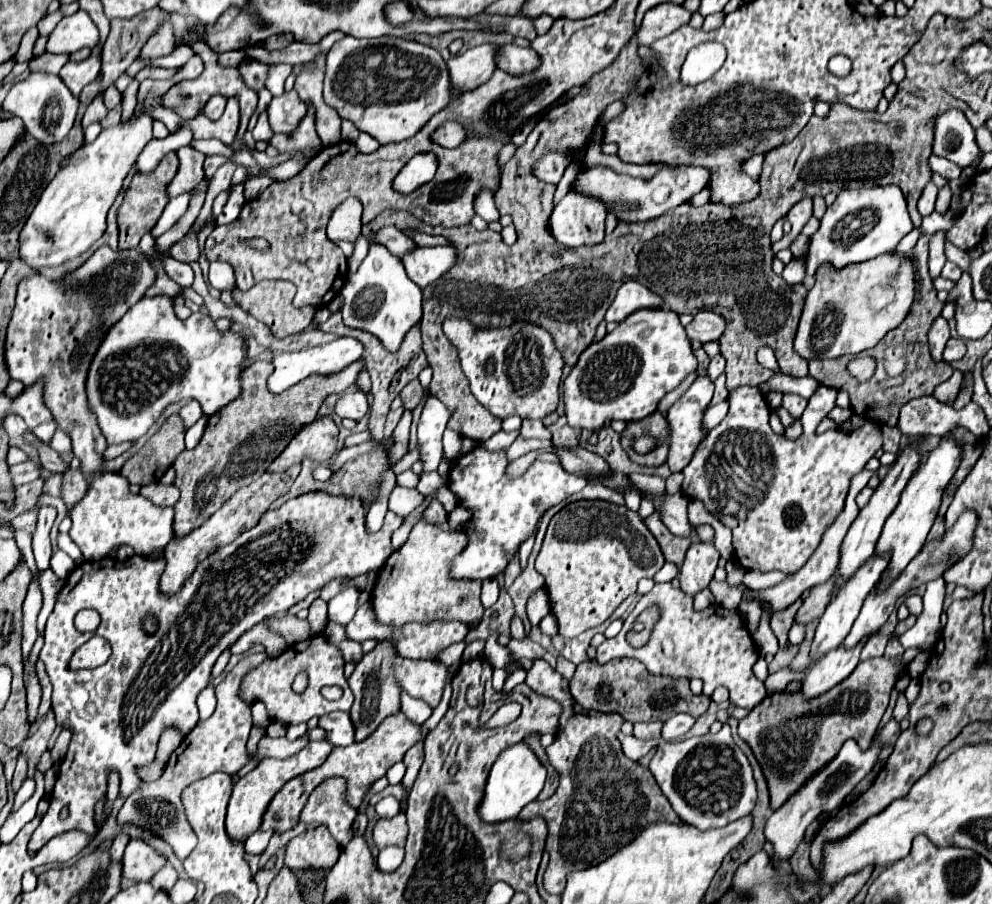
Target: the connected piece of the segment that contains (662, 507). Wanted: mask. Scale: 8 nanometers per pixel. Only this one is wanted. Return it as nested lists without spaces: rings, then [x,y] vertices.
[[[640,491],[640,497],[642,499],[648,499],[654,503],[654,509],[660,513],[662,517],[662,523],[674,533],[674,535],[680,535],[680,537],[694,537],[695,529],[690,525],[688,521],[687,507],[689,500],[682,493],[674,493],[674,495],[668,495],[666,491],[656,495],[656,493],[650,493],[650,491]]]

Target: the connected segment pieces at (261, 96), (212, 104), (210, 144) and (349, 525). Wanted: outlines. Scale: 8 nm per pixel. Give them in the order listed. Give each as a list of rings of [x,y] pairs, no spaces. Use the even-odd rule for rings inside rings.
[[[260,89],[260,91],[258,91],[258,107],[256,107],[256,111],[254,111],[254,115],[252,115],[250,123],[248,123],[248,131],[252,131],[252,129],[254,129],[254,125],[256,125],[258,117],[260,117],[260,113],[268,107],[270,99],[272,99],[272,95],[270,95],[270,91],[268,91],[268,89]]]
[[[216,95],[216,97],[212,97],[212,99],[208,101],[208,105],[206,105],[206,109],[204,109],[204,115],[206,115],[208,119],[216,121],[216,119],[224,113],[224,107],[226,107],[226,99],[224,99],[222,95]]]
[[[217,139],[192,140],[190,145],[197,151],[203,152],[206,156],[222,155],[230,157],[236,152],[236,148],[233,145],[226,146]]]
[[[306,493],[306,495],[294,497],[294,499],[286,501],[280,509],[266,511],[266,513],[262,515],[262,519],[258,521],[256,527],[244,531],[238,539],[234,539],[234,541],[228,543],[226,547],[220,547],[218,551],[214,551],[212,555],[208,555],[204,561],[200,561],[198,567],[196,567],[196,571],[194,571],[194,573],[188,577],[188,581],[184,583],[184,587],[182,587],[176,595],[172,595],[172,597],[164,595],[164,593],[160,591],[160,585],[158,585],[160,575],[164,573],[164,567],[166,567],[166,559],[164,559],[162,555],[160,555],[160,557],[140,557],[140,555],[134,555],[134,557],[128,557],[126,561],[118,561],[118,559],[106,557],[106,559],[96,561],[96,563],[82,563],[80,569],[76,567],[76,569],[72,571],[72,575],[68,577],[68,581],[66,581],[66,585],[64,585],[64,589],[62,589],[62,595],[60,595],[60,599],[58,599],[52,615],[48,617],[46,635],[44,635],[44,647],[42,647],[42,651],[40,651],[40,655],[38,655],[38,657],[44,661],[46,673],[48,673],[50,683],[52,683],[52,687],[54,687],[54,691],[52,691],[52,711],[54,711],[54,715],[56,715],[58,725],[68,727],[68,729],[72,731],[72,743],[70,743],[70,749],[68,749],[66,759],[62,761],[62,765],[60,765],[60,769],[58,769],[58,781],[56,781],[54,791],[52,791],[50,807],[48,807],[46,815],[42,817],[42,823],[38,825],[38,829],[32,833],[32,837],[30,837],[30,841],[28,841],[28,851],[30,851],[30,853],[36,853],[36,851],[42,849],[52,837],[62,835],[62,833],[66,833],[66,831],[74,831],[74,829],[76,829],[76,831],[84,831],[84,833],[88,833],[88,835],[94,835],[94,833],[96,833],[96,827],[94,827],[94,805],[106,795],[106,777],[108,777],[108,773],[110,773],[112,769],[120,773],[120,777],[122,777],[120,793],[122,793],[124,797],[128,797],[132,791],[136,791],[136,789],[142,785],[142,781],[140,781],[138,775],[136,775],[136,767],[154,761],[156,747],[158,747],[158,739],[160,739],[160,735],[162,735],[164,729],[174,727],[180,735],[188,735],[188,731],[192,731],[192,729],[196,727],[196,723],[198,723],[196,697],[198,697],[198,693],[208,685],[208,681],[210,681],[210,671],[212,671],[218,655],[220,655],[222,651],[226,651],[232,643],[236,643],[236,639],[238,639],[242,633],[246,633],[248,629],[252,629],[254,625],[258,625],[260,621],[264,621],[264,619],[268,619],[268,617],[274,617],[274,615],[278,615],[278,613],[288,611],[292,605],[296,605],[298,601],[302,601],[308,593],[324,587],[324,585],[326,585],[330,579],[334,579],[334,577],[356,577],[356,575],[364,575],[364,573],[368,573],[368,571],[380,569],[380,567],[386,563],[386,559],[392,555],[392,541],[390,541],[390,539],[392,539],[392,533],[402,525],[404,519],[388,511],[388,513],[386,513],[386,519],[384,519],[384,525],[382,525],[382,529],[380,529],[378,533],[368,533],[368,531],[366,531],[366,525],[364,525],[364,519],[366,519],[366,513],[364,513],[364,507],[362,507],[362,503],[360,503],[358,499],[334,497],[334,495],[328,495],[328,493]],[[80,609],[96,609],[96,611],[100,613],[102,623],[100,623],[100,627],[98,627],[98,635],[104,637],[104,639],[110,643],[112,655],[110,655],[108,663],[104,663],[104,665],[98,667],[98,669],[70,671],[70,667],[68,667],[70,657],[74,655],[74,651],[76,651],[80,645],[84,645],[84,643],[92,637],[92,633],[82,633],[82,635],[80,635],[80,633],[76,631],[76,627],[74,627],[74,615],[76,615]],[[146,615],[156,615],[158,621],[160,621],[160,627],[158,627],[158,631],[156,631],[154,635],[146,635],[146,633],[140,629],[140,621],[142,621]],[[62,807],[68,807],[68,817],[66,817],[66,819],[60,819]]]

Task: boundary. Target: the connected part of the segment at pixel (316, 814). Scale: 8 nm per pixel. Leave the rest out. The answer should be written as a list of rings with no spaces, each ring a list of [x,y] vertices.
[[[331,777],[318,785],[318,789],[310,794],[302,813],[304,823],[324,823],[342,847],[354,837],[354,817],[356,811],[346,803],[346,779],[343,777]]]

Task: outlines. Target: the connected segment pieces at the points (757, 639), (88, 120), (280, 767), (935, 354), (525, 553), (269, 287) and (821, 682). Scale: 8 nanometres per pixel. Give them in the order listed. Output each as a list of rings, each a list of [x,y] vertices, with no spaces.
[[[768,611],[762,613],[762,621],[760,621],[760,627],[758,631],[752,635],[754,637],[754,643],[760,651],[760,655],[776,655],[778,651],[778,641],[770,629],[770,617],[768,617]]]
[[[104,92],[98,93],[94,101],[88,106],[81,122],[83,130],[86,129],[86,126],[89,126],[97,120],[103,119],[107,115],[108,110],[104,105],[103,96]]]
[[[312,741],[308,743],[308,747],[300,749],[296,755],[288,757],[288,759],[262,759],[250,773],[246,773],[232,791],[230,803],[228,803],[228,815],[226,815],[226,831],[228,837],[232,837],[232,841],[246,841],[258,827],[262,821],[262,815],[268,807],[268,803],[272,801],[272,797],[280,791],[280,787],[290,781],[296,775],[302,775],[314,767],[320,767],[324,763],[324,759],[332,753],[332,745],[326,741]]]
[[[938,317],[928,333],[928,341],[930,341],[930,353],[934,361],[942,361],[942,351],[944,351],[944,343],[950,339],[950,329],[944,317]]]
[[[532,535],[532,537],[529,537],[520,546],[519,553],[520,553],[520,566],[521,566],[521,570],[524,570],[525,567],[526,567],[527,560],[528,560],[530,554],[531,554],[533,546],[534,546],[535,537],[536,537],[536,535]]]
[[[260,281],[260,283],[256,283],[246,293],[242,293],[238,287],[234,287],[232,289],[232,297],[234,297],[234,303],[242,311],[246,311],[246,313],[254,315],[258,321],[266,323],[276,337],[288,337],[288,335],[294,335],[294,333],[304,331],[310,325],[312,315],[316,311],[314,307],[302,307],[302,309],[292,307],[294,285],[290,281]]]
[[[864,639],[860,647],[852,647],[852,651],[846,651],[846,647],[840,645],[836,647],[836,651],[830,651],[828,655],[824,655],[824,659],[808,667],[806,677],[802,681],[802,693],[806,695],[806,699],[818,697],[824,691],[830,691],[840,681],[844,681],[856,669],[860,661],[860,651],[866,645],[866,641],[868,639]]]

